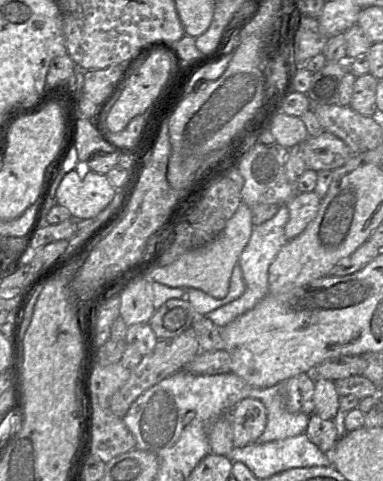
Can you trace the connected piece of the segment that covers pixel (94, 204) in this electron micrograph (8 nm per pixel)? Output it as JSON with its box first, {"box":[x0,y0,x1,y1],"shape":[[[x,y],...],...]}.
{"box":[56,168,116,220],"shape":[[[76,168],[63,177],[56,200],[69,210],[73,219],[84,220],[102,212],[112,202],[116,191],[106,174]]]}

